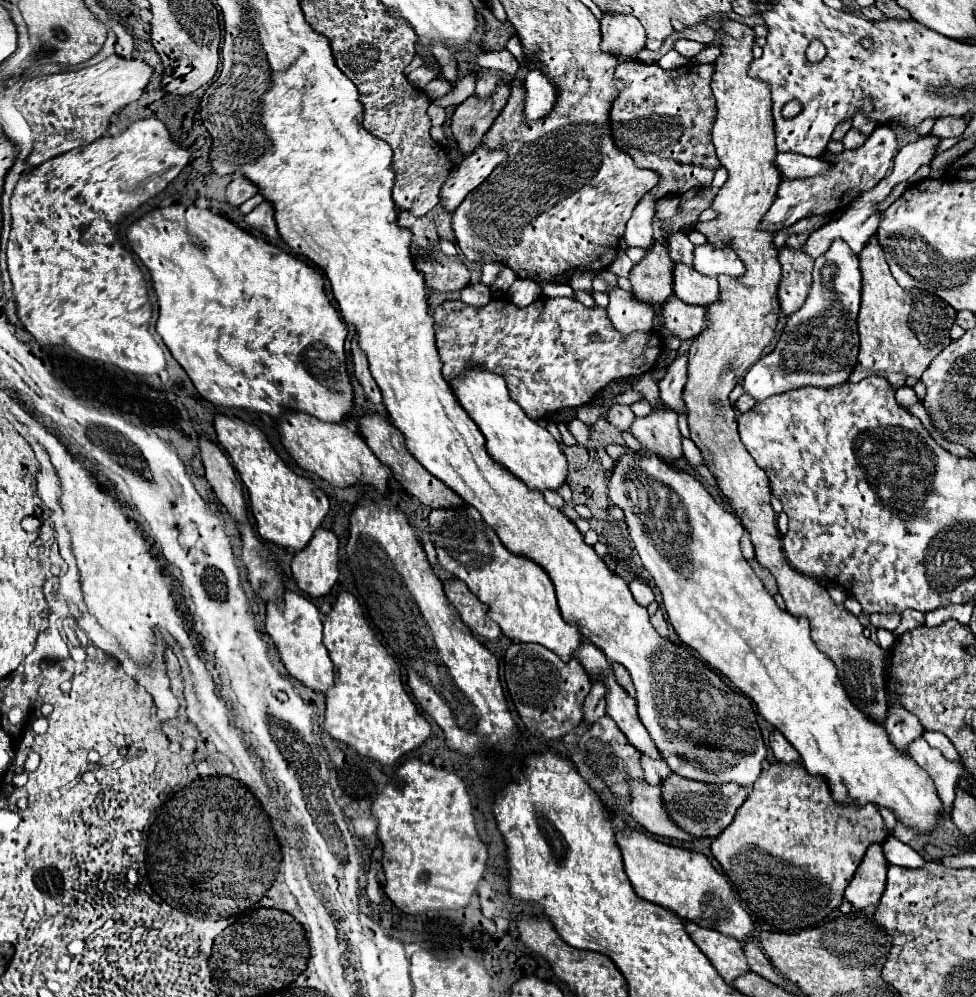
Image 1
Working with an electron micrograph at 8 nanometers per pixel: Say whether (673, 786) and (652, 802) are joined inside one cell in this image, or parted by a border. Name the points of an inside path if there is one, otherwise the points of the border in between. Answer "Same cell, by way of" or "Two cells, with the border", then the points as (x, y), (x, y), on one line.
Two cells, with the border (660, 788), (666, 811), (671, 814), (676, 825), (681, 827), (681, 830), (687, 831), (695, 838)

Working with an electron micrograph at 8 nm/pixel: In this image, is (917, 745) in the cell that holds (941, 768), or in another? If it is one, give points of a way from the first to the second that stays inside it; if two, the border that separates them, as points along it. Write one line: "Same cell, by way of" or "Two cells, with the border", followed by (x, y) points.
Same cell, by way of (929, 756)

